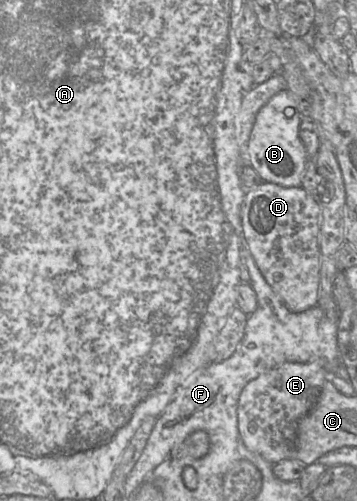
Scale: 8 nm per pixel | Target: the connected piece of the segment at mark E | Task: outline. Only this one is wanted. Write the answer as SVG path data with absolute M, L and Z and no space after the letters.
M285 362L250 381L237 406L238 430L246 448L273 465L291 458L298 425L314 407L328 374L317 362Z

